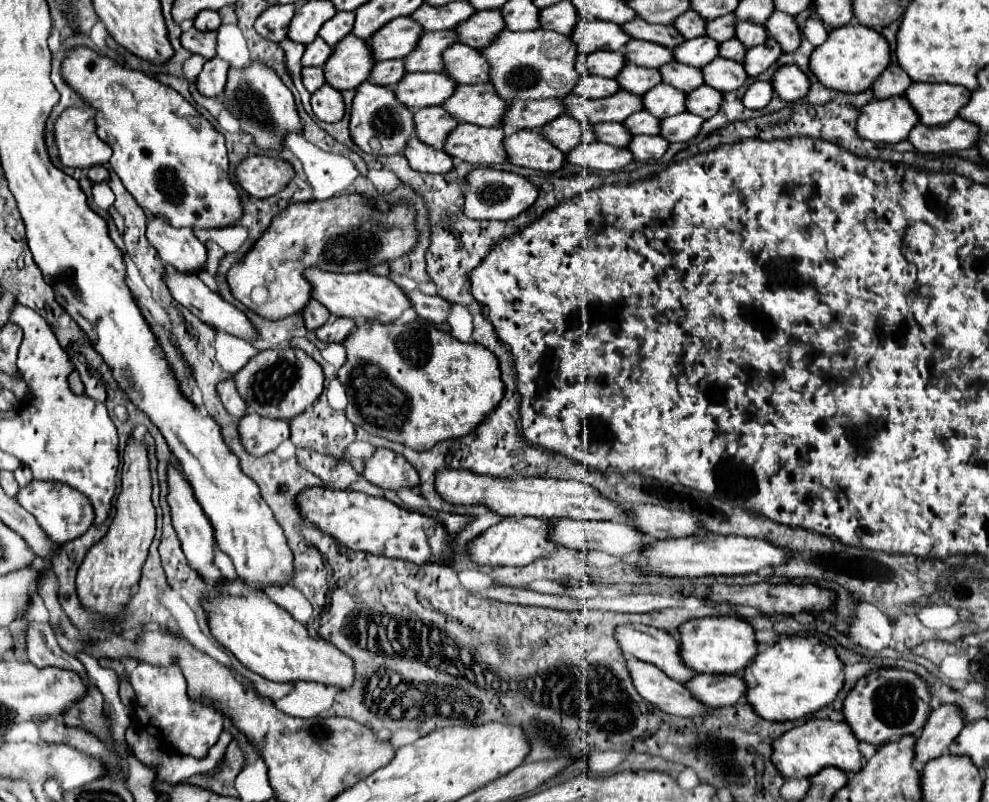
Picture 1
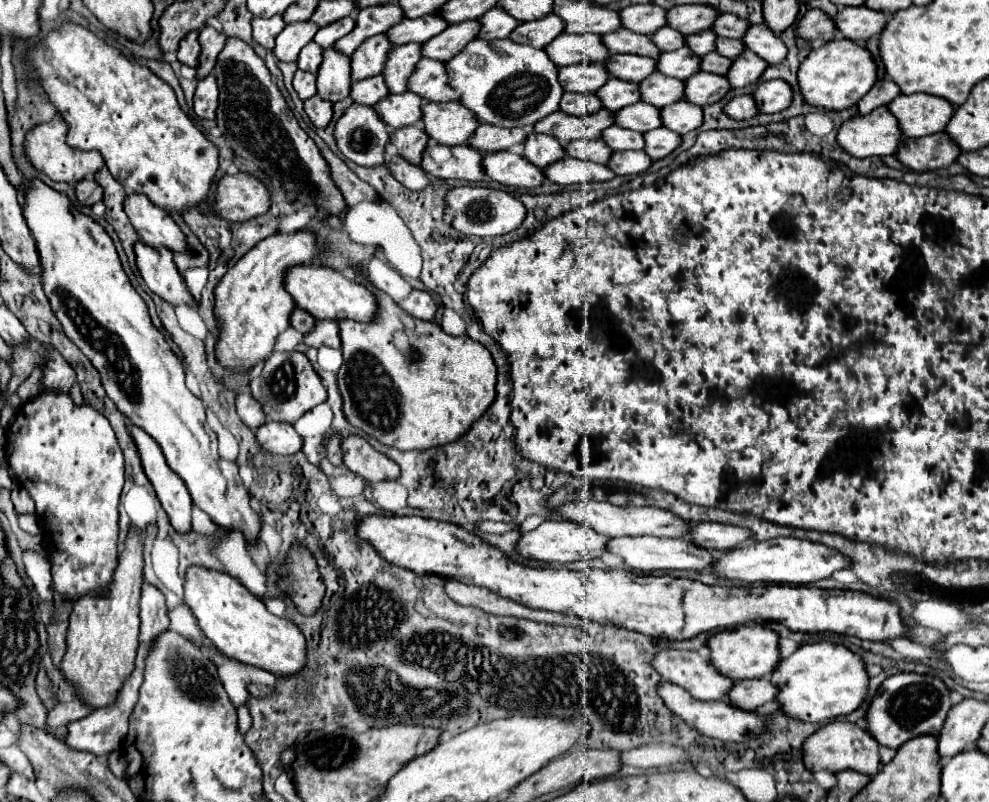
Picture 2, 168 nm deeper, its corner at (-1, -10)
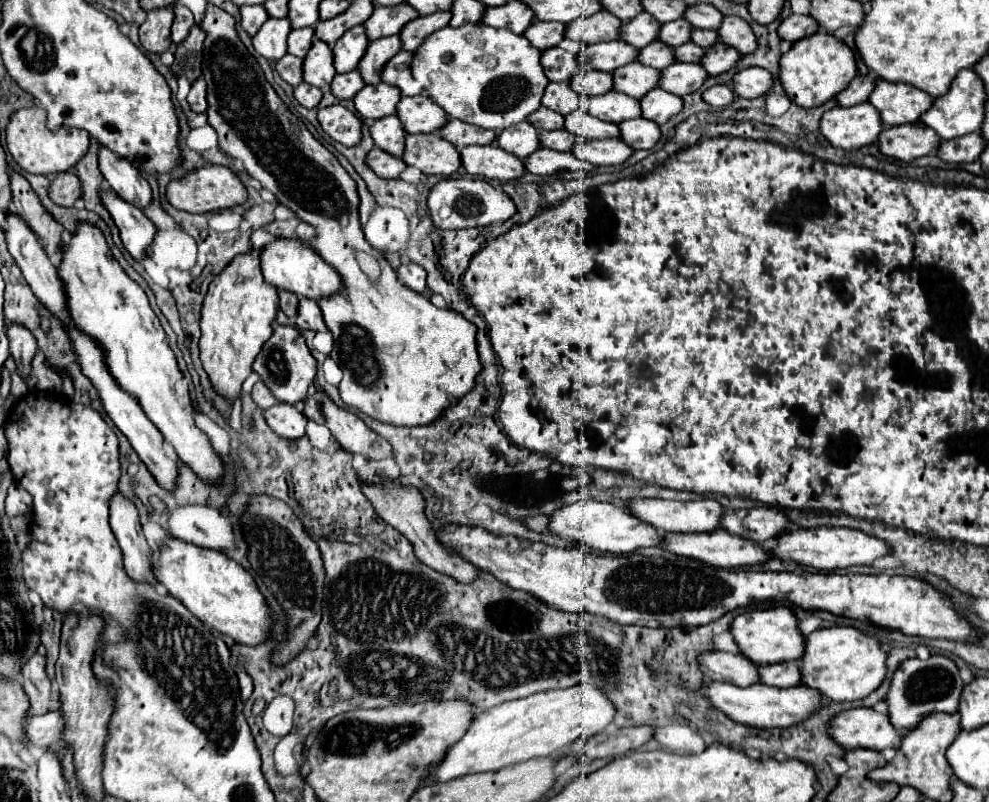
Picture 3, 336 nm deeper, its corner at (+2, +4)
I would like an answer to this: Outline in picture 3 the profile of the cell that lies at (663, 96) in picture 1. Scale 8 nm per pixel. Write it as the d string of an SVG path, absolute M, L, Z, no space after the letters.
M611 90L609 94L589 98L589 114L605 122L623 122L641 116L641 102L623 92Z

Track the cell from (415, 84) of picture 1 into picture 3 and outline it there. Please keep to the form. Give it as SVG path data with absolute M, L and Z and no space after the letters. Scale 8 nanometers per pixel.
M381 82L377 86L365 86L355 96L355 108L363 118L379 120L383 116L391 116L397 112L397 104L401 100L401 90L397 86Z

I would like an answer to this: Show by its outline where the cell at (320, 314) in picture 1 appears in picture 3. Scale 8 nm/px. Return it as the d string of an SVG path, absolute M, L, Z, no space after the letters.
M279 292L279 308L289 316L289 318L295 318L297 314L297 306L299 306L299 300L293 292Z

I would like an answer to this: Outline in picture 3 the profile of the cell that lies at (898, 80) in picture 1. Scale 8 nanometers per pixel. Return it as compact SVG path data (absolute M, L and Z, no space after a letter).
M857 76L839 96L837 102L839 106L853 106L853 104L861 104L869 98L869 94L873 92L875 84L879 78L869 78L869 76Z

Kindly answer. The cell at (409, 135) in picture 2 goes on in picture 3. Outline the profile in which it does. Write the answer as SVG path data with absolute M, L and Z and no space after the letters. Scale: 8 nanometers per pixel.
M385 116L375 120L375 124L369 128L371 138L377 148L401 158L405 150L405 128L397 116Z

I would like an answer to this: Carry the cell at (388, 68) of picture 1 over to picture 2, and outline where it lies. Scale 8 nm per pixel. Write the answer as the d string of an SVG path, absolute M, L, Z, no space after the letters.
M372 76L372 78L360 80L360 82L352 82L350 98L356 104L370 104L370 106L374 106L384 96L388 96L388 88L386 88L382 76Z

